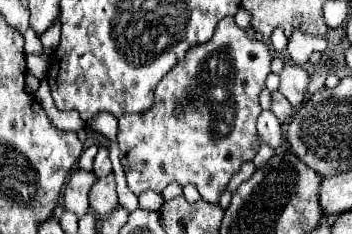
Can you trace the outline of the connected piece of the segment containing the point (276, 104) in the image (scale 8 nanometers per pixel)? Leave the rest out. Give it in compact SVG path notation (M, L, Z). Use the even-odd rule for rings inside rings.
M275 91L273 93L273 103L271 103L271 111L275 113L275 117L279 119L279 123L281 125L285 125L285 123L289 123L289 119L291 119L291 115L293 115L293 107L291 107L291 103L279 93L279 91Z

